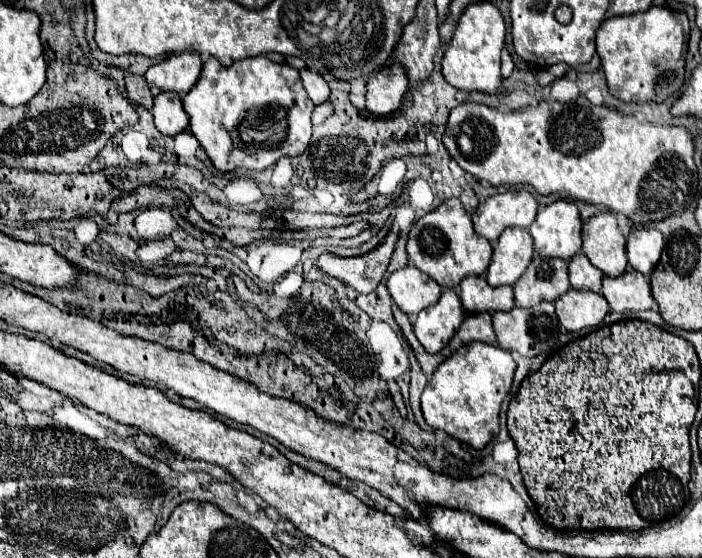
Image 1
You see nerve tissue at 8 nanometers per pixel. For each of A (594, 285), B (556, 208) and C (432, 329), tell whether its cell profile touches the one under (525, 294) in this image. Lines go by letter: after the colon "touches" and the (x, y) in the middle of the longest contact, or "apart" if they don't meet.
A: touches (568, 275)
B: touches (551, 257)
C: apart

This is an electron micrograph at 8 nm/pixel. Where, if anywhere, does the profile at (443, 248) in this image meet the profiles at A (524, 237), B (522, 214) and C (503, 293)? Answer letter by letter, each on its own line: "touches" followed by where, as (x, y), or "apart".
A: touches (490, 261)
B: touches (479, 233)
C: touches (470, 275)

